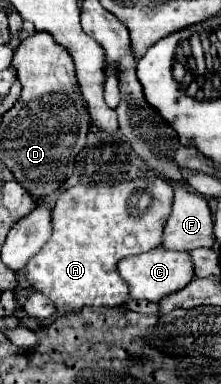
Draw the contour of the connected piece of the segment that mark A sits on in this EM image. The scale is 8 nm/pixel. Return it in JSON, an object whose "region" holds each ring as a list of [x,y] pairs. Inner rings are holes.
{"region":[[[138,177],[136,181],[124,181],[118,185],[104,185],[104,187],[92,187],[92,185],[74,185],[66,189],[54,209],[52,209],[52,237],[48,243],[28,261],[26,271],[28,271],[28,281],[30,285],[44,293],[58,309],[58,313],[68,313],[68,311],[78,311],[82,307],[120,307],[128,301],[128,287],[126,281],[120,279],[118,275],[118,261],[150,251],[162,243],[162,233],[166,219],[170,217],[172,211],[172,199],[174,199],[174,189],[172,185],[162,179],[162,177]]]}

